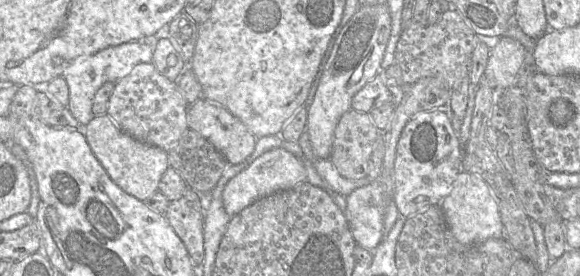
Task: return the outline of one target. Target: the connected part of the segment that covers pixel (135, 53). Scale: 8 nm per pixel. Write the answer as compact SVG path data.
M132 41L103 49L90 56L81 56L72 62L62 77L69 87L67 108L83 127L95 116L92 111L93 99L100 87L106 83L117 83L127 76L134 67L151 63L153 59L153 41Z

